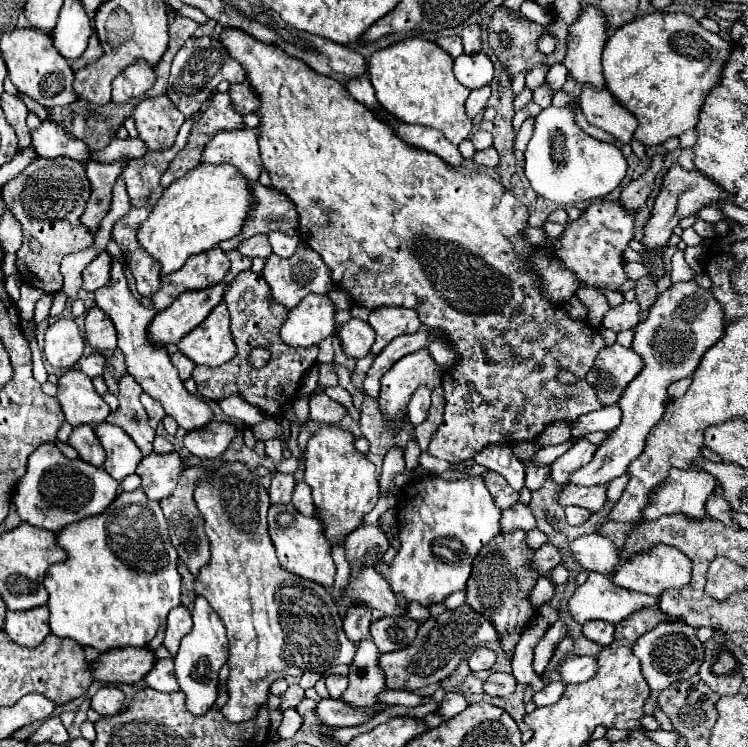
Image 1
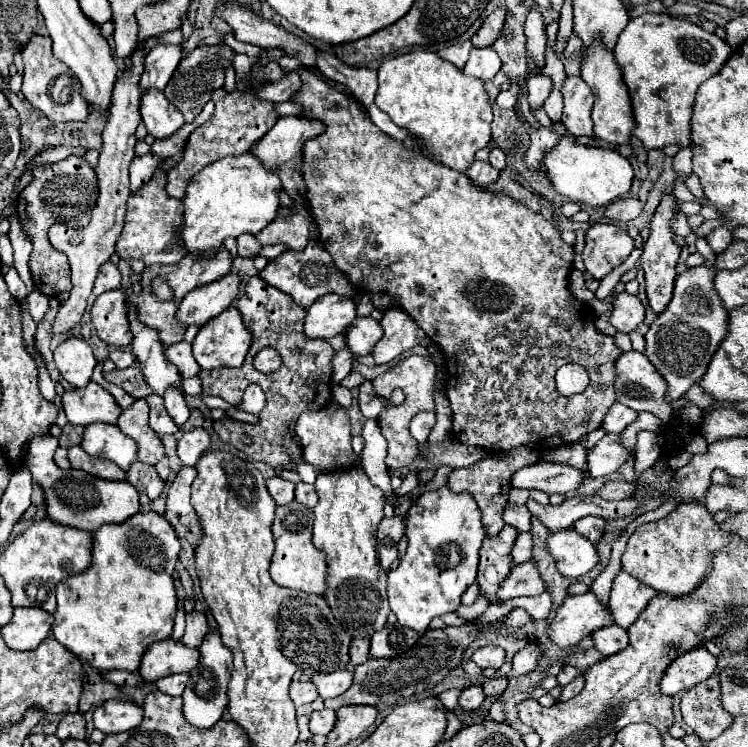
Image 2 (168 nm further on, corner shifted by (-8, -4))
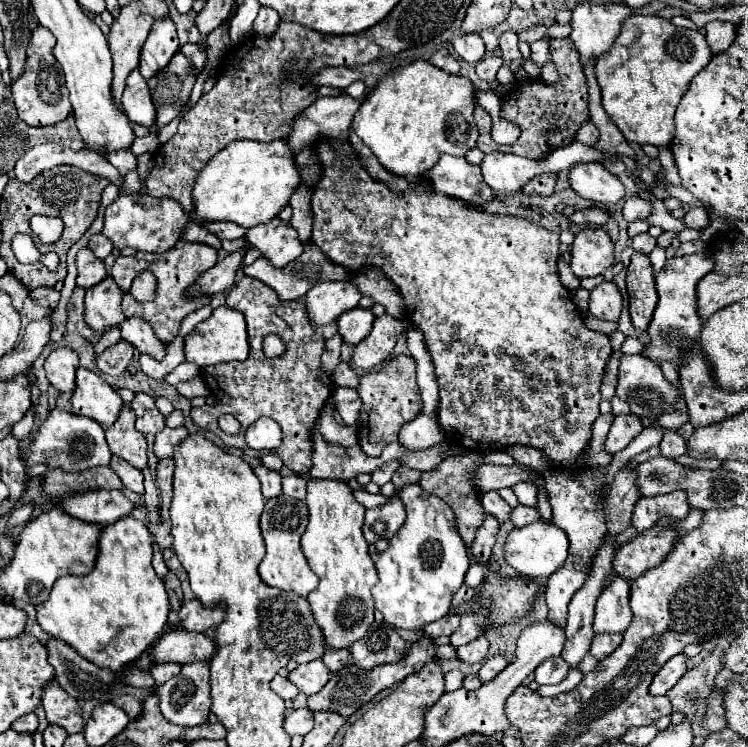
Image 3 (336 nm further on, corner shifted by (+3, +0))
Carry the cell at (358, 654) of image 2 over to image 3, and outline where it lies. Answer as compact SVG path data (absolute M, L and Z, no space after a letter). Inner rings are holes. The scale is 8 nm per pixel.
M329 649L325 655L323 655L323 663L329 667L331 673L343 669L347 663L349 663L349 649Z

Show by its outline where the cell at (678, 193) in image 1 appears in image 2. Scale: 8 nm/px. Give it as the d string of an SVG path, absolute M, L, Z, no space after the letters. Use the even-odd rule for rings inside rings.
M672 193L664 195L662 203L660 203L658 209L656 209L654 219L650 221L652 233L650 233L648 241L644 243L644 253L642 253L642 257L640 257L640 267L642 267L644 273L646 273L644 279L646 279L648 305L652 307L652 311L654 311L656 315L660 315L660 313L666 309L666 305L670 303L670 299L672 299L674 277L676 277L676 271L674 271L674 269L676 269L676 261L678 261L678 255L680 255L680 247L672 241L674 233L670 231L670 225L668 225L668 223L670 223L670 219L672 219L674 211L678 211L678 205L680 205L680 201L676 201Z

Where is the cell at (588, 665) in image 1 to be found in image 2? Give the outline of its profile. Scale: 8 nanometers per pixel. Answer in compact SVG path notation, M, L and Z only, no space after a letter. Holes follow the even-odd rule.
M564 665L564 667L560 669L560 673L556 675L558 685L560 685L560 687L568 685L570 681L574 681L574 679L576 679L576 675L578 675L578 673L580 673L580 669L578 669L578 667L574 667L574 665Z

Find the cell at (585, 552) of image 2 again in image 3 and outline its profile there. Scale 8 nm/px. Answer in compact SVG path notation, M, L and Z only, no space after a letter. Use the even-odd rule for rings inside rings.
M533 523L529 527L519 527L509 533L505 543L505 559L507 563L523 575L533 579L545 581L551 573L555 573L569 555L569 539L563 529L555 527L553 523Z

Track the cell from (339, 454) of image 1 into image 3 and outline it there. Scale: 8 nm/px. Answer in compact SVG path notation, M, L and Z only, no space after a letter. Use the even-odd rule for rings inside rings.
M307 479L305 505L309 509L309 523L301 537L301 549L311 571L319 577L319 585L307 601L323 629L327 647L351 647L373 623L371 587L377 583L377 571L363 537L367 509L355 499L349 483L341 479Z

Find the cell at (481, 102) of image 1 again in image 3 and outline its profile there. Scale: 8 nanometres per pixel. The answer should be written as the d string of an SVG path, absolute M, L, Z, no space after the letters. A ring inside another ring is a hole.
M494 55L484 57L476 65L476 73L478 77L486 82L496 80L498 70L504 63L503 58Z

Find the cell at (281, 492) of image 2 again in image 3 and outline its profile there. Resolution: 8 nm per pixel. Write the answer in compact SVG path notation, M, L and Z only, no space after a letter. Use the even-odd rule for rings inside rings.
M263 465L255 467L253 471L255 471L257 479L261 481L261 491L263 491L265 499L281 495L281 475L279 475L279 471L271 471L271 469L263 467Z

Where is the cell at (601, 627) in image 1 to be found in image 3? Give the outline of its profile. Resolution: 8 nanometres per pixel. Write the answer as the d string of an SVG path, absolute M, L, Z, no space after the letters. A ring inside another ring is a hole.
M597 633L591 643L591 655L597 661L605 659L609 653L613 653L619 647L621 639L623 639L621 633Z

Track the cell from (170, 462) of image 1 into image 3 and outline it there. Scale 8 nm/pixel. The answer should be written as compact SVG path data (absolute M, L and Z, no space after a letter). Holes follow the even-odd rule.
M113 455L113 459L111 459L109 467L111 467L119 477L121 477L125 489L143 495L143 475L141 475L139 469L135 469L131 463L127 463L125 459L115 457L115 455Z

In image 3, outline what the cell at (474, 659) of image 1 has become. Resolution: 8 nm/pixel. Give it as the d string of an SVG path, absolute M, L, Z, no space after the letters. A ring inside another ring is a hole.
M479 637L473 643L467 643L463 647L457 647L457 655L465 663L483 661L487 657L487 653L489 653L489 641L485 637Z

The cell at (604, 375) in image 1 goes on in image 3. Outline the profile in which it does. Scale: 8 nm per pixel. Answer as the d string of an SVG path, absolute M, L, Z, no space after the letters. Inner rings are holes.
M623 355L619 363L617 397L629 403L631 413L639 417L655 417L673 411L673 401L679 397L679 391L673 389L673 385L663 377L661 367L657 363L649 361L643 355Z

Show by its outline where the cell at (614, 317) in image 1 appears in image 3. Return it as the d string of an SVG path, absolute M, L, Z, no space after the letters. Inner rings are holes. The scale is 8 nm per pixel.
M603 281L591 291L589 311L603 321L617 321L623 311L623 297L613 281Z

